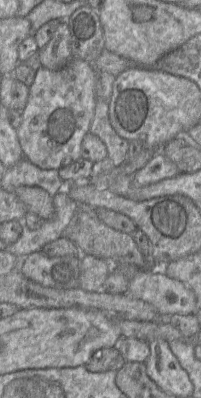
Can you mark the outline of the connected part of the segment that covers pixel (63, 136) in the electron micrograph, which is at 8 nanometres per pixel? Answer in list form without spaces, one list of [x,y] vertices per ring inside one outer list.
[[[72,58],[59,70],[40,67],[30,86],[17,136],[23,155],[41,169],[67,166],[81,158],[81,144],[89,132],[97,100],[98,71],[93,63]]]

